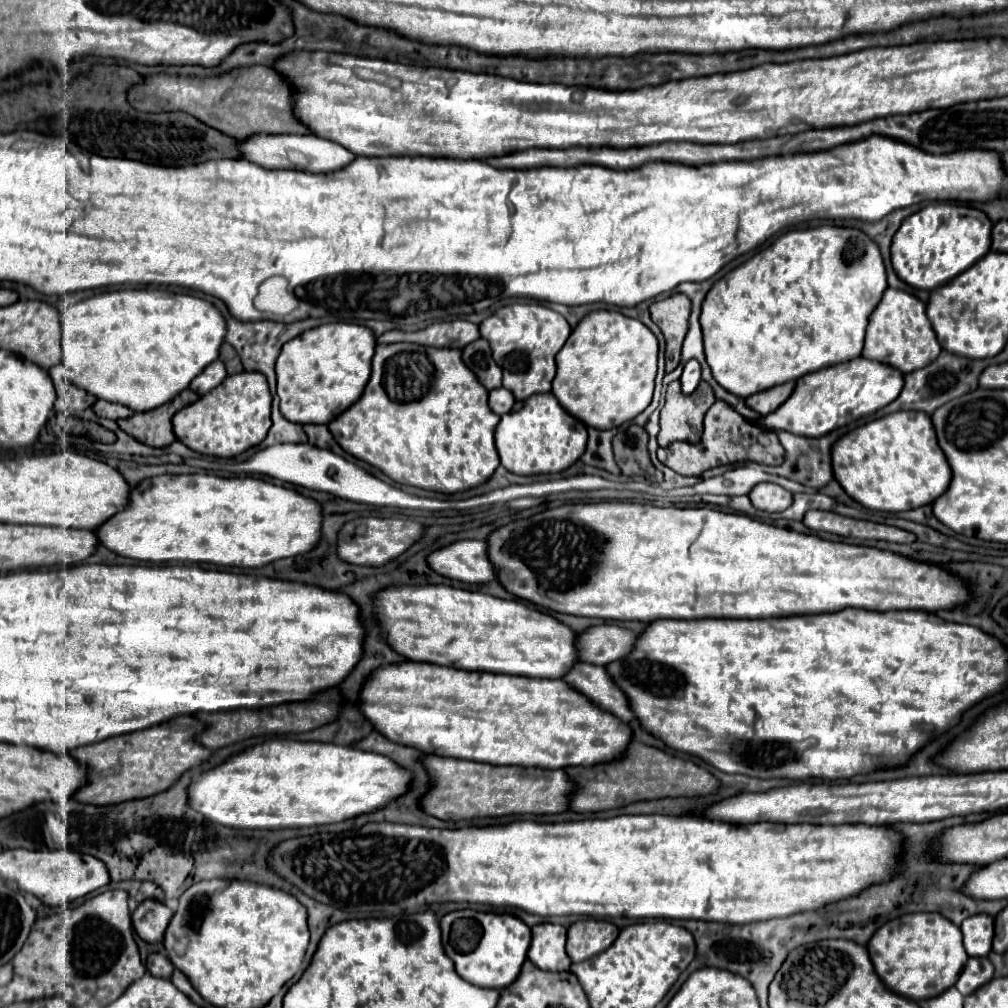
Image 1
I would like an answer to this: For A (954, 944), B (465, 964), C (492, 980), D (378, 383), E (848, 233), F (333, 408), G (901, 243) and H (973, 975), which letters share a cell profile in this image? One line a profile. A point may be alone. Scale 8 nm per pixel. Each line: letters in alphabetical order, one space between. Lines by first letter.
A
B C
D
E
F
G
H

